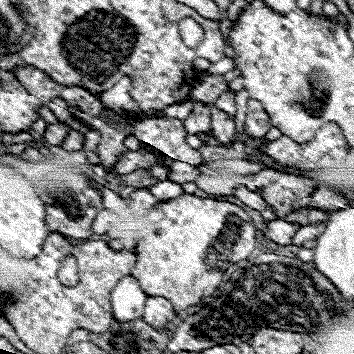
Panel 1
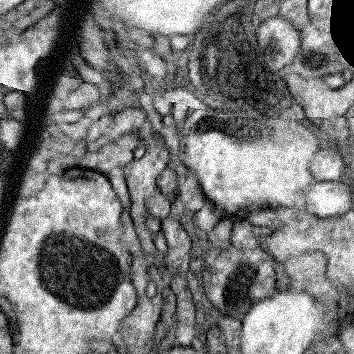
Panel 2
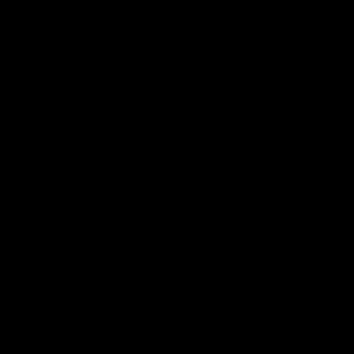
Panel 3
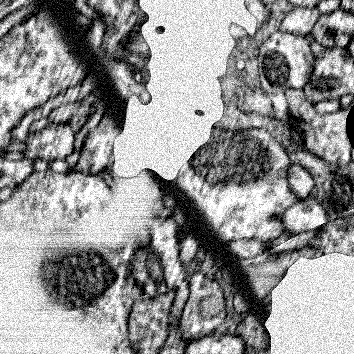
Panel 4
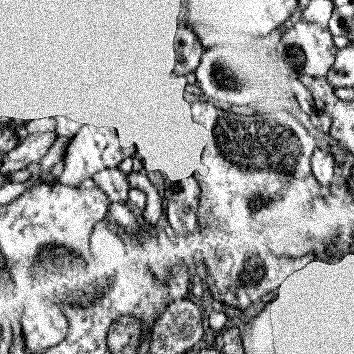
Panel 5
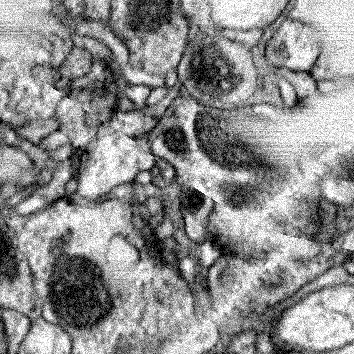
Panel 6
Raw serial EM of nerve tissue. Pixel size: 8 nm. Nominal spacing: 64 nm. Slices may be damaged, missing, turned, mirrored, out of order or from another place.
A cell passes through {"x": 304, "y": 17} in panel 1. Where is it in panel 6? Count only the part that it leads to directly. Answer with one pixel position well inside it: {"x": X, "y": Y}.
{"x": 29, "y": 91}

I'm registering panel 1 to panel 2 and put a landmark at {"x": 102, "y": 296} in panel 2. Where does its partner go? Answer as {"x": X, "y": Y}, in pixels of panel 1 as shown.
{"x": 71, "y": 54}

